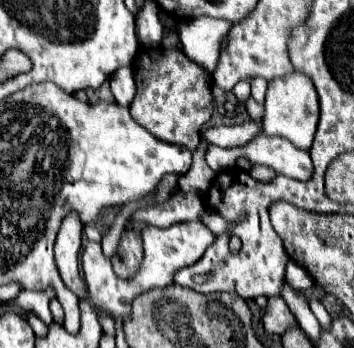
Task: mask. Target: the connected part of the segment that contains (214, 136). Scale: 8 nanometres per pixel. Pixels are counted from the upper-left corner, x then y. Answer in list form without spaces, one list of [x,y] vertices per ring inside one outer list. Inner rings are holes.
[[[248,120],[236,126],[223,125],[210,128],[208,132],[202,134],[202,138],[220,148],[236,148],[236,146],[246,146],[260,132],[262,132],[262,120]]]

